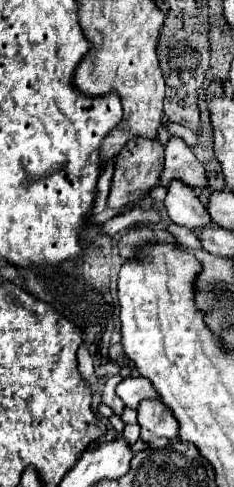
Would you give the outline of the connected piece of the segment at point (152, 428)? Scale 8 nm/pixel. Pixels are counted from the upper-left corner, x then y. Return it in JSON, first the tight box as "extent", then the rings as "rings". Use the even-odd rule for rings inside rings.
{"extent":[137,399,177,443],"rings":[[[145,399],[137,407],[139,413],[139,425],[141,425],[141,441],[151,443],[159,437],[177,437],[177,421],[173,413],[159,401]]]}

